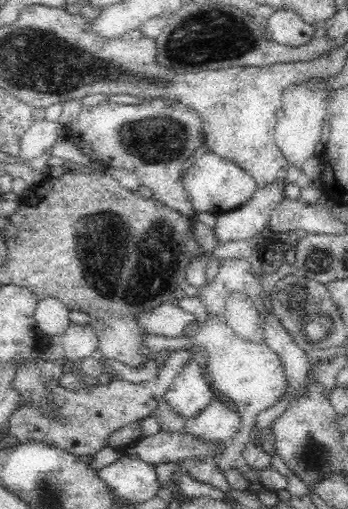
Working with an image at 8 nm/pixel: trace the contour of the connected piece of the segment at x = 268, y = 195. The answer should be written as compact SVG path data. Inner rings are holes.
M283 180L283 182L273 182L273 184L267 184L263 188L257 188L252 198L241 207L216 215L216 225L213 228L213 232L217 240L220 243L235 242L235 240L249 240L255 234L259 234L261 230L268 228L272 210L277 208L285 199L285 196L283 196L285 183L289 182Z

